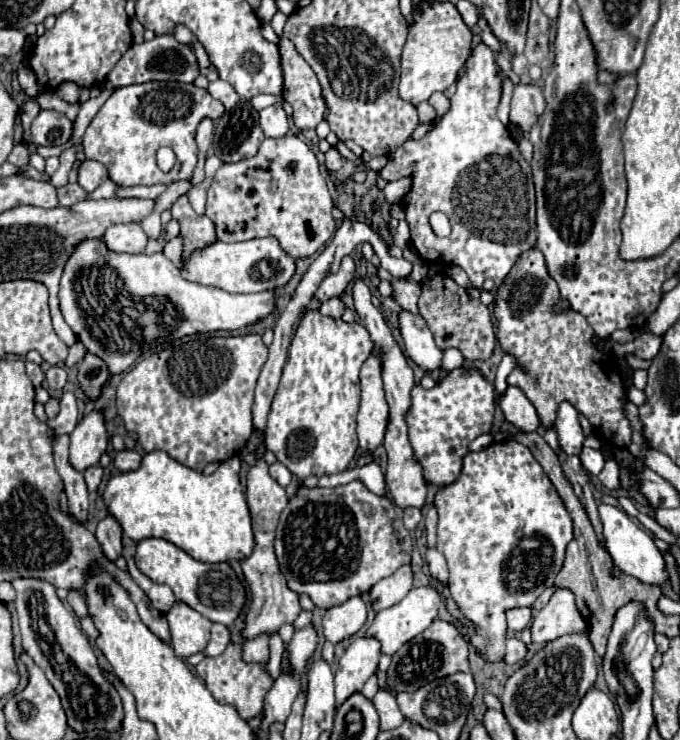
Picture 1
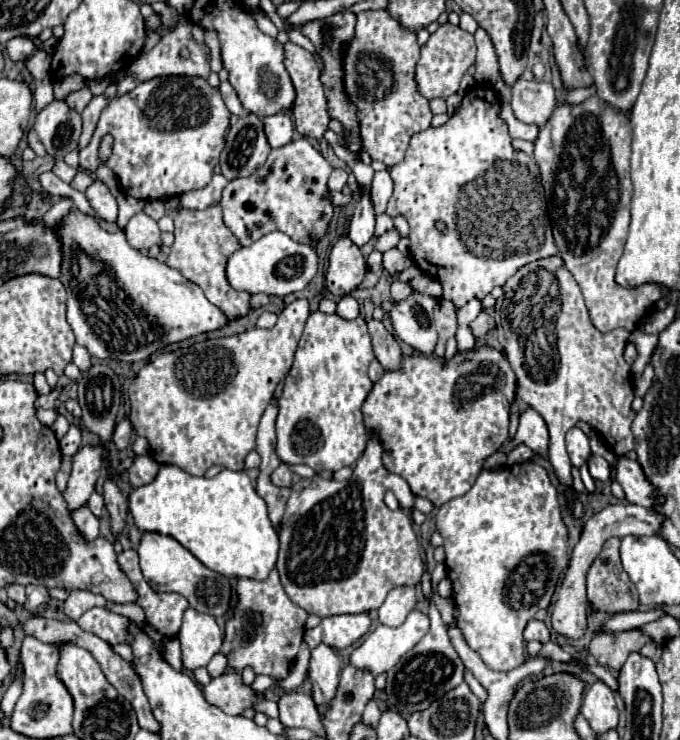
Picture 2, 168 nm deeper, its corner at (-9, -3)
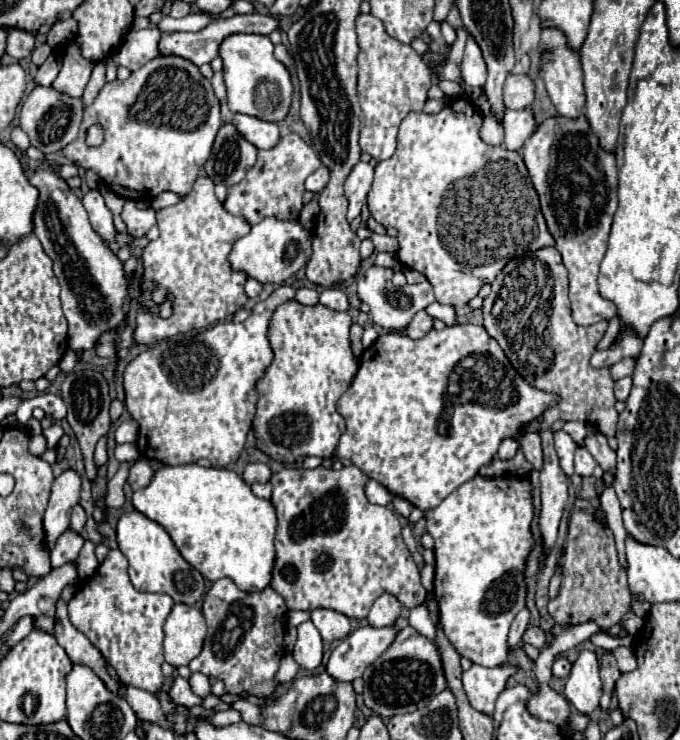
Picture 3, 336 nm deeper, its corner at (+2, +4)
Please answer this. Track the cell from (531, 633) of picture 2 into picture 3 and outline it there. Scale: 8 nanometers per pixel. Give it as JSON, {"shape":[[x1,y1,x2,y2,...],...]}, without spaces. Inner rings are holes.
{"shape":[[527,627,523,633,523,643,531,643,537,649,543,649,545,645,545,631,541,631,539,627]]}

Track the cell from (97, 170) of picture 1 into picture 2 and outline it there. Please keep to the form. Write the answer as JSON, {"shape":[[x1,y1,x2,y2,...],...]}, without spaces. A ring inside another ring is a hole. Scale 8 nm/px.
{"shape":[[94,180,94,184,84,192,86,200,90,202,90,206,94,208,96,216,104,222,116,222,118,218,118,206,116,206,116,200,114,196,110,194,110,190,100,182,100,180]]}

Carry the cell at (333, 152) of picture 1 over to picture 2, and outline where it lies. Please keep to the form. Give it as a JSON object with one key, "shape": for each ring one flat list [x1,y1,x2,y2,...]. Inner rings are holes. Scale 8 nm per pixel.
{"shape":[[334,170,334,172,330,174,328,188,330,188,330,190,342,190,342,188,346,186,346,178,348,178,346,170]]}

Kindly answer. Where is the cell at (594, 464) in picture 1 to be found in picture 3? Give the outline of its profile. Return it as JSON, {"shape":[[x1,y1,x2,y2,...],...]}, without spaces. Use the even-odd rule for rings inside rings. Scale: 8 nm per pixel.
{"shape":[[577,447,577,451,575,451,575,473,581,475,581,477,593,475,595,467,597,467,597,463,595,463,593,455,587,449]]}

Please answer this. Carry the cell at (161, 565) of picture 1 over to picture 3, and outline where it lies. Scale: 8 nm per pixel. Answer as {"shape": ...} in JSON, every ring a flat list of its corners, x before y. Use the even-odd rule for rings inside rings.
{"shape":[[139,511,121,515,117,523,117,545,121,553,129,559,129,577,139,591,165,593,175,599,175,603,195,605,205,597,205,577,193,569,173,545,169,533,155,521,147,519]]}

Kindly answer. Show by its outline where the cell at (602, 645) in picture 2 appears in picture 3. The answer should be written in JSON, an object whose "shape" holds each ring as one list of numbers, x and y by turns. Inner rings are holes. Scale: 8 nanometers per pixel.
{"shape":[[611,651,601,655,601,681,603,681,603,697,601,697,601,709,609,709,611,703,611,693,615,687,615,681,621,677,617,669,615,655]]}

